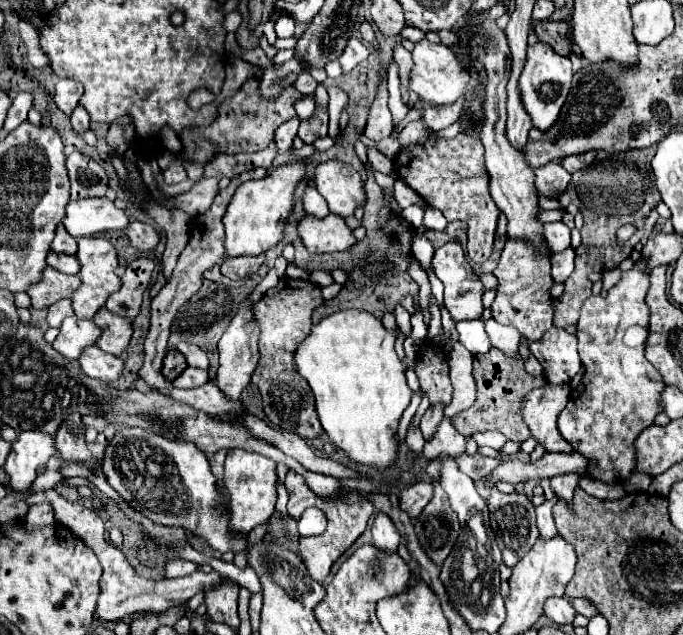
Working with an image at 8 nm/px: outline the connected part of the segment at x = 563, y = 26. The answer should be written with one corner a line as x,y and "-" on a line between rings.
538,21
534,25
534,31
538,35
538,41
550,43
560,55
570,55
572,53
572,41
568,37
570,23
566,21

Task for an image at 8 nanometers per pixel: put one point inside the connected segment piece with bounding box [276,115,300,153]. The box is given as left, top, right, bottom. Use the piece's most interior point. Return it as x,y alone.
284,135

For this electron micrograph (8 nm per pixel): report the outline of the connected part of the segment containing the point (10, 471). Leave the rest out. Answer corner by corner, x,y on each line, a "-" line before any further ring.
22,431
12,443
12,451
4,465
10,489
28,491
36,479
38,467
44,467
54,453
54,437
42,431

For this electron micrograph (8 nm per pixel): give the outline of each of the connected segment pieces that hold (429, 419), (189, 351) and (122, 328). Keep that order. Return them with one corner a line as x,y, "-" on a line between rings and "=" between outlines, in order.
430,405
424,413
424,417
420,419
420,431
424,435
424,439
430,439
432,433
436,431
438,423
442,421
444,417
444,405
=
178,343
176,349
186,357
188,365
200,367
200,369
208,369
208,357
206,357
206,353
200,347
196,347
192,343
=
104,307
94,315
92,321
102,329
102,337
98,337
96,345
98,345
102,351
106,351
106,353
122,355
124,349
126,349
128,343
130,343
132,325
130,325
126,319
110,313
110,311
104,309

